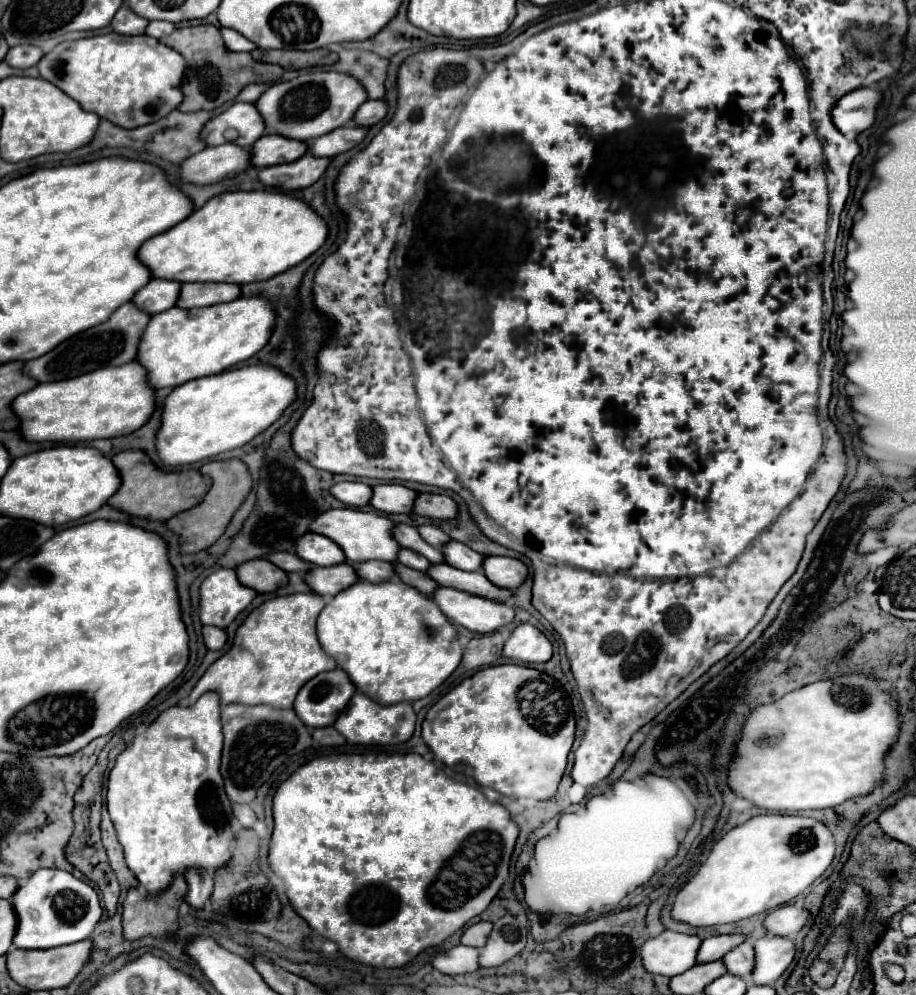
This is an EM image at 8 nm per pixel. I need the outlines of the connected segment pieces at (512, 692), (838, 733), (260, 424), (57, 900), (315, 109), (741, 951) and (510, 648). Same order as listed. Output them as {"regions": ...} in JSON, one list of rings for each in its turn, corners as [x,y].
{"regions":[[[[495,665],[473,673],[443,695],[423,719],[423,739],[435,753],[437,763],[507,797],[551,799],[565,773],[573,735],[575,717],[567,691],[557,679],[521,665]]],[[[843,675],[837,679],[827,679],[827,681],[817,681],[805,687],[799,687],[787,695],[783,695],[779,701],[773,703],[765,703],[759,705],[751,711],[751,715],[745,719],[743,723],[743,731],[741,737],[735,743],[735,753],[727,765],[727,785],[733,793],[737,793],[739,797],[751,801],[755,807],[765,809],[765,811],[781,811],[781,813],[789,813],[789,811],[805,811],[805,809],[827,809],[827,807],[837,807],[847,799],[859,797],[859,795],[867,795],[871,793],[875,787],[881,785],[883,781],[883,757],[887,755],[887,751],[891,749],[891,745],[897,741],[899,735],[899,713],[895,707],[891,707],[887,703],[889,693],[881,691],[879,681],[875,677],[863,677],[863,675]]],[[[247,365],[247,367],[229,369],[219,375],[201,377],[201,379],[189,381],[185,385],[179,385],[163,401],[161,427],[155,435],[157,455],[165,465],[179,467],[179,465],[197,463],[203,459],[217,457],[219,453],[237,449],[237,447],[249,443],[261,431],[265,431],[271,423],[275,423],[281,417],[281,413],[285,411],[285,407],[289,407],[295,401],[295,397],[297,397],[295,381],[271,365]]],[[[37,869],[19,883],[11,897],[17,915],[13,945],[19,949],[53,949],[87,939],[101,919],[101,905],[95,889],[61,869]]],[[[317,71],[303,73],[291,81],[271,85],[257,101],[255,107],[265,119],[265,133],[283,135],[287,139],[309,141],[313,137],[321,137],[341,125],[347,125],[361,103],[367,101],[365,89],[357,83],[357,79],[335,73],[335,71]]],[[[745,941],[737,945],[737,949],[731,949],[723,959],[723,965],[727,973],[733,973],[741,979],[749,979],[753,965],[755,965],[755,953],[753,953],[753,943]]],[[[521,623],[513,629],[503,655],[519,663],[545,663],[551,659],[551,641],[533,625]]]]}

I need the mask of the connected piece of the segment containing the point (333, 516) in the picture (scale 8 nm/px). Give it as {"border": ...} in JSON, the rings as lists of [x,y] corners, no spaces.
{"border":[[[329,509],[321,515],[317,515],[313,519],[313,525],[309,525],[311,529],[331,529],[331,531],[313,531],[319,535],[329,537],[333,543],[337,543],[341,547],[341,551],[345,553],[345,557],[349,561],[367,561],[367,559],[381,559],[381,561],[395,561],[397,553],[399,553],[399,543],[393,539],[391,529],[393,529],[393,521],[377,515],[377,513],[369,513],[369,511],[355,511],[355,509]]]}

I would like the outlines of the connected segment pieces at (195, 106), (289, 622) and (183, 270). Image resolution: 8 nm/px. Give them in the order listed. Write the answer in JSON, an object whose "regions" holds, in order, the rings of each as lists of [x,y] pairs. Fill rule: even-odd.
{"regions":[[[[197,25],[197,27],[183,27],[171,33],[169,37],[161,39],[163,45],[177,49],[187,61],[187,73],[183,77],[183,103],[179,105],[181,111],[199,111],[199,109],[215,109],[225,101],[231,101],[239,95],[239,91],[249,83],[267,83],[279,81],[283,69],[277,65],[261,65],[253,61],[249,53],[233,53],[225,49],[221,41],[219,27],[215,25]]],[[[315,593],[277,595],[257,605],[235,631],[231,649],[219,657],[193,687],[187,705],[207,691],[215,691],[221,705],[273,705],[291,709],[299,689],[317,673],[335,669],[335,661],[323,653],[315,633],[315,621],[325,607],[325,599]]],[[[233,191],[209,199],[201,209],[195,209],[185,221],[167,229],[161,235],[147,239],[139,247],[137,259],[149,267],[151,277],[177,283],[253,283],[267,281],[315,253],[327,239],[325,221],[303,201],[285,193],[273,191]]]]}

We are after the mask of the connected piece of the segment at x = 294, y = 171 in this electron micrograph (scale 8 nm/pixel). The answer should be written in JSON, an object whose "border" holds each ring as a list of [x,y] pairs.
{"border":[[[303,155],[293,163],[273,165],[259,169],[259,181],[269,187],[281,187],[285,191],[299,191],[313,185],[327,169],[331,159]]]}

